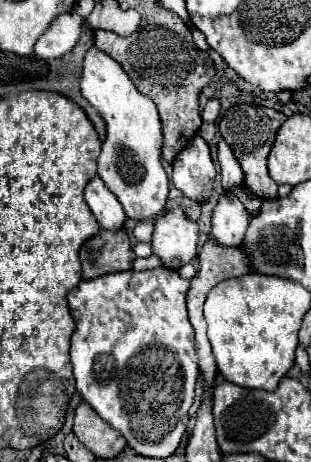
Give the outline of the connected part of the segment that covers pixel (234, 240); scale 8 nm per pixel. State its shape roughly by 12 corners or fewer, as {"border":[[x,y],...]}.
{"border":[[230,191],[212,213],[212,237],[238,247],[250,213]]}

